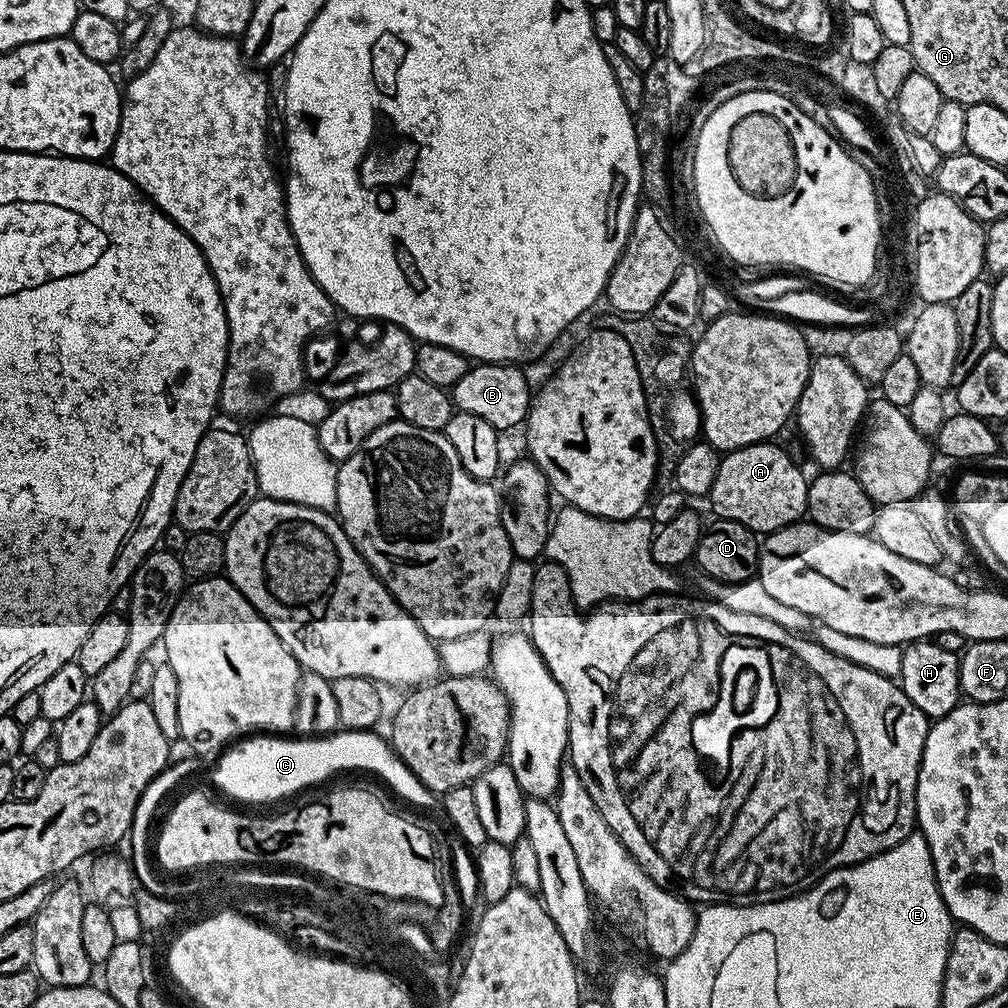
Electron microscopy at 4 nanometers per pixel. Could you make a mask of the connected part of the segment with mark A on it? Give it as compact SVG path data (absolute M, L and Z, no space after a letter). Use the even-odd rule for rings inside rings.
M761 442L736 448L721 459L710 501L719 519L733 520L755 534L767 534L790 527L807 513L808 486L799 466L776 442Z

